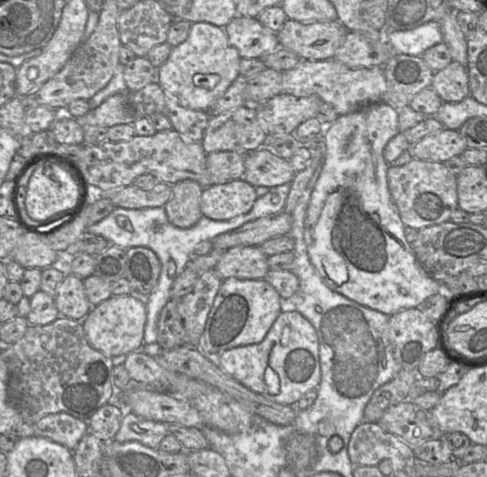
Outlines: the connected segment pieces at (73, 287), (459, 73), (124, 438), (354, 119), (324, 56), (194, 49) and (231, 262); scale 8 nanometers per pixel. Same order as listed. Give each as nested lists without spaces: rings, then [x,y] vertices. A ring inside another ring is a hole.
[[[69,272],[59,284],[54,300],[60,316],[74,320],[85,318],[92,308],[83,280]]]
[[[452,61],[446,68],[435,72],[431,87],[444,103],[462,101],[470,95],[467,68]]]
[[[126,411],[114,440],[119,443],[137,441],[156,449],[167,434],[166,423],[148,420],[131,411]]]
[[[381,102],[368,104],[359,110],[347,115],[339,116],[334,122],[325,125],[325,153],[323,168],[315,184],[309,201],[308,210],[304,221],[304,240],[312,265],[325,284],[346,298],[370,309],[379,311],[388,316],[394,315],[401,310],[416,308],[426,298],[442,292],[442,284],[433,279],[418,262],[412,246],[407,242],[404,234],[404,224],[400,218],[398,208],[393,201],[388,187],[387,171],[389,164],[384,159],[384,149],[387,143],[399,133],[398,110],[387,103]]]
[[[287,19],[277,32],[279,45],[297,54],[301,60],[327,60],[333,59],[338,48],[343,44],[348,30],[339,21],[327,22],[299,22]]]
[[[195,22],[191,24],[188,38],[173,47],[168,59],[158,68],[157,82],[181,106],[208,112],[240,75],[241,59],[238,51],[229,43],[225,29],[208,22]],[[196,74],[216,75],[214,87],[209,89],[196,85],[193,81]]]
[[[235,246],[225,251],[214,270],[223,280],[232,277],[240,280],[264,279],[269,271],[268,257],[261,251],[259,246]]]

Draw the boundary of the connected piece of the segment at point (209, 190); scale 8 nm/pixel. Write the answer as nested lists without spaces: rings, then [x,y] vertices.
[[[244,179],[204,188],[200,210],[212,220],[229,220],[249,212],[257,199],[256,189]]]

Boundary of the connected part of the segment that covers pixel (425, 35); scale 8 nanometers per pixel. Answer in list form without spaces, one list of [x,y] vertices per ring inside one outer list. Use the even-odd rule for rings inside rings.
[[[429,21],[417,28],[403,31],[380,31],[394,54],[422,56],[429,48],[443,42],[440,21]]]

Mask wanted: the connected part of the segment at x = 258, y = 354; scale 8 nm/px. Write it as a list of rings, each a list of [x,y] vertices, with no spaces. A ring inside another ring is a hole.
[[[298,311],[281,312],[262,342],[222,352],[219,368],[253,392],[276,403],[295,407],[305,393],[316,390],[320,384],[319,338],[313,325]],[[267,367],[279,377],[280,391],[276,395],[268,392],[264,382]]]

